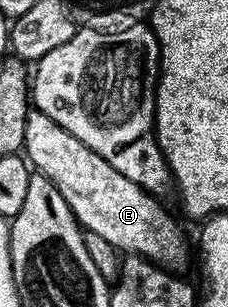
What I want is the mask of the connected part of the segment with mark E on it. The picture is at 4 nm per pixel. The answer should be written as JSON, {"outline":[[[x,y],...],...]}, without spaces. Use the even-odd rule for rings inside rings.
{"outline":[[[36,109],[30,110],[27,117],[23,151],[28,162],[63,193],[63,201],[67,201],[85,231],[99,233],[99,237],[118,252],[147,259],[159,267],[181,269],[177,267],[188,261],[189,243],[172,213],[161,204],[164,202],[144,191],[131,177],[123,177],[123,173],[119,173],[115,165],[107,165],[95,149],[87,149],[79,137],[71,137],[63,125]]]}

